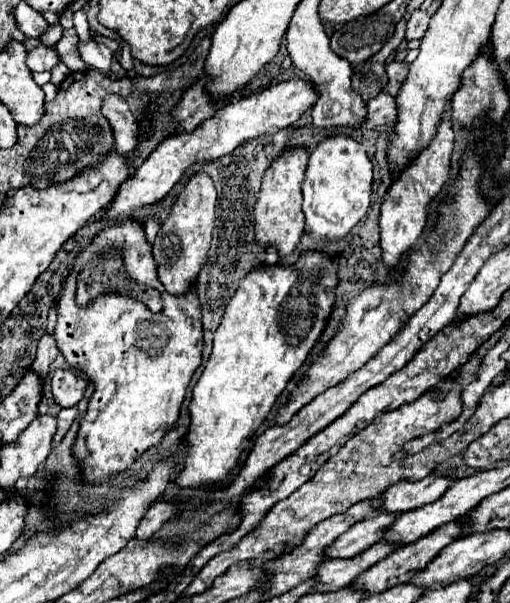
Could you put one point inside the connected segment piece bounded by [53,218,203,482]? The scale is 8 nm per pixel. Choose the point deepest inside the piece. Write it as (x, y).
(141, 363)

